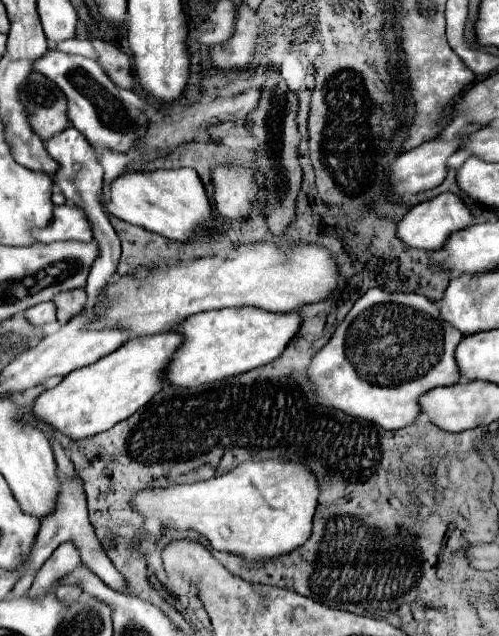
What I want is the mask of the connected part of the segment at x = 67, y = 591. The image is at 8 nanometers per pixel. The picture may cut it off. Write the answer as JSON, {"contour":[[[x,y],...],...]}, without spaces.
{"contour":[[[59,586],[59,588],[55,590],[55,596],[57,596],[59,600],[65,600],[65,604],[71,606],[73,602],[79,600],[81,588],[77,588],[77,586]]]}

